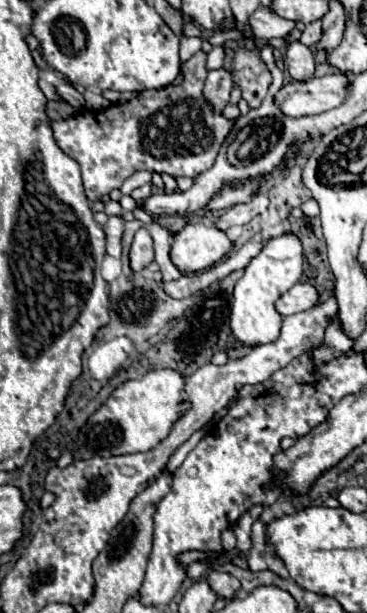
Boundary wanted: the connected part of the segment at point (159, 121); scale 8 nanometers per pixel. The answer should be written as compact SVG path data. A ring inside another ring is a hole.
M197 51L189 61L181 63L183 81L163 89L141 91L127 103L113 103L105 111L83 111L67 121L51 121L57 145L65 155L81 165L83 189L91 203L119 189L135 171L157 171L169 175L197 177L207 171L219 153L225 137L233 127L233 119L225 119L203 97L207 75L207 53Z

